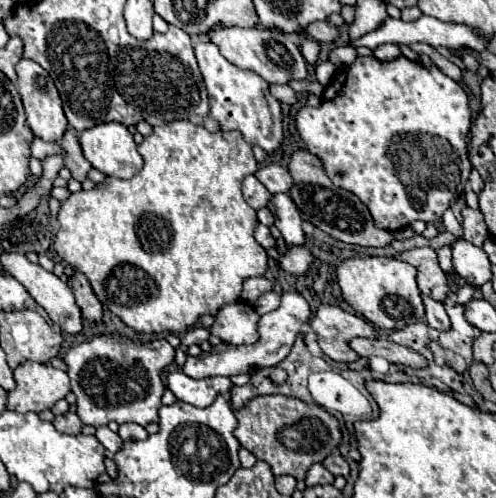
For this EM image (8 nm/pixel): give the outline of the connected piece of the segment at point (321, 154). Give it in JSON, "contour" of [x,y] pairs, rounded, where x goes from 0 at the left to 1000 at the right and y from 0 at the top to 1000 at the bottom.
{"contour":[[[724,110],[663,167],[643,215],[603,219],[595,255],[619,303],[647,319],[671,371],[720,392],[744,420],[752,448],[776,464],[813,460],[837,440],[857,448],[889,444],[893,424],[905,416],[909,400],[925,392],[950,347],[942,311],[950,219],[942,187],[881,131],[857,135],[813,110],[788,122]]]}

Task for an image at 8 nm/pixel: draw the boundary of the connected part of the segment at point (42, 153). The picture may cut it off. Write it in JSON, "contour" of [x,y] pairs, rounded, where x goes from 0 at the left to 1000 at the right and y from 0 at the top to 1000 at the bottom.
{"contour":[[[67,279],[63,283],[63,311],[75,315],[75,319],[87,319],[95,311],[107,311],[107,307],[123,307],[127,299],[115,291],[115,287],[95,287],[87,279]]]}

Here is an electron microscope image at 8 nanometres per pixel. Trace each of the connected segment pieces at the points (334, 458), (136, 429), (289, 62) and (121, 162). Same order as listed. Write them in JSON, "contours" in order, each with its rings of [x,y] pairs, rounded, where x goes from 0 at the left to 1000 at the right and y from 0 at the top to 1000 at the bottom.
{"contours":[[[[663,910],[663,918],[655,918],[651,934],[671,950],[671,954],[704,954],[704,934],[696,930],[696,922],[683,910]]],[[[248,849],[240,853],[240,873],[248,886],[268,886],[268,882],[296,882],[296,865],[276,853],[276,849]]],[[[429,50],[413,74],[433,86],[446,110],[466,122],[482,139],[498,139],[530,155],[538,167],[579,167],[583,159],[615,159],[619,127],[595,86],[591,74],[575,66],[558,66],[558,58],[490,58],[490,54],[462,54],[462,50]]],[[[212,247],[171,259],[159,271],[159,287],[183,335],[216,355],[264,359],[288,335],[268,271],[244,247]]]]}

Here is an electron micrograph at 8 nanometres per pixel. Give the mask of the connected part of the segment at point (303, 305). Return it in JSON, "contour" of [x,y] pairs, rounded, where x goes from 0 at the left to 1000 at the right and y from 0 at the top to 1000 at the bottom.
{"contour":[[[571,588],[563,620],[554,620],[538,633],[526,633],[526,641],[518,649],[518,665],[526,677],[518,689],[486,693],[486,697],[446,689],[438,697],[425,697],[421,709],[409,709],[401,717],[377,717],[377,725],[369,733],[369,749],[389,761],[413,761],[413,757],[433,757],[433,753],[466,757],[466,753],[482,753],[482,749],[506,749],[518,741],[534,741],[534,737],[554,737],[583,713],[591,685],[595,685],[599,669],[611,661],[611,653],[619,649],[623,633],[627,633],[623,608],[603,588]]]}

